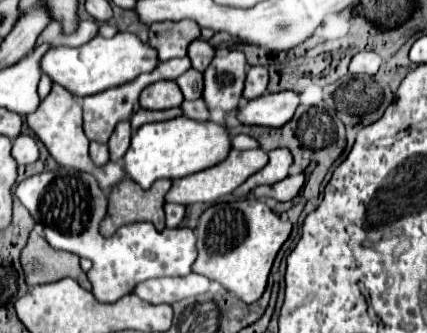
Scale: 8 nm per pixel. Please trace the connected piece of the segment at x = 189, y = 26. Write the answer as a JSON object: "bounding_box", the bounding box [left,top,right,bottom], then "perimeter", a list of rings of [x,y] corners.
{"bounding_box":[148,21,200,61],"perimeter":[[[162,21],[148,29],[148,45],[158,51],[160,61],[186,57],[188,45],[200,39],[200,27],[194,21]]]}

